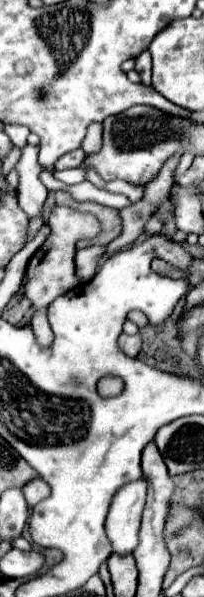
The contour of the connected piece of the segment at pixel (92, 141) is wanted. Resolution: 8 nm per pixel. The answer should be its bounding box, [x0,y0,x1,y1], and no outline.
[81,123,103,157]

